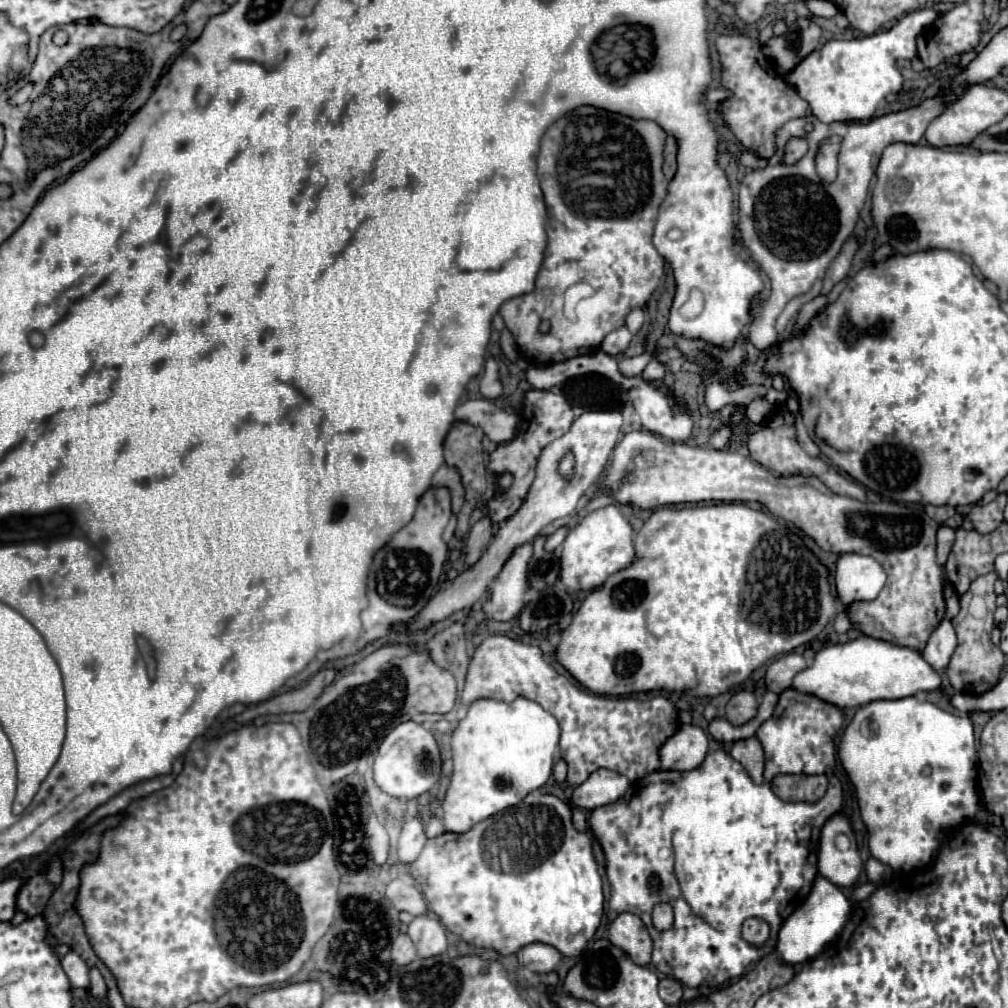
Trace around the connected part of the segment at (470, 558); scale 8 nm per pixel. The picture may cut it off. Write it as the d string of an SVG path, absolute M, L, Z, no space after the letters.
M485 515L469 531L467 557L465 557L465 565L467 567L471 567L481 557L481 551L485 551L485 547L491 541L491 537L493 537L493 521L491 521L489 515Z

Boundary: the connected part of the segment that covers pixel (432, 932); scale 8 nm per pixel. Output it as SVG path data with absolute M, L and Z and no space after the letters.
M431 915L413 917L413 921L409 923L409 929L407 929L407 935L415 943L417 955L421 959L433 957L433 955L441 955L447 949L445 927L441 925L439 919L431 917Z

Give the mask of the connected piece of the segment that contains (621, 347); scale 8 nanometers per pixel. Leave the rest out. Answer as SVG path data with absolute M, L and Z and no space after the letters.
M621 327L621 329L617 329L617 331L611 331L611 333L603 339L601 351L607 353L607 355L625 353L627 347L629 347L629 343L631 343L631 339L633 339L633 335L629 333L629 329L627 329L627 327Z

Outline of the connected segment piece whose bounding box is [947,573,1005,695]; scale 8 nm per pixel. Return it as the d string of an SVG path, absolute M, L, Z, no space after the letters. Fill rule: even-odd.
M989 573L989 575L983 575L979 579L975 579L969 587L969 591L961 597L961 611L959 615L953 619L953 627L957 631L957 639L959 639L959 645L955 649L955 653L951 655L951 663L949 663L949 669L947 669L947 675L949 675L949 681L953 685L955 691L959 693L969 693L969 695L981 695L985 691L989 691L999 675L1001 675L1001 667L1003 667L1003 653L993 645L991 641L991 629L993 629L993 613L997 609L995 605L995 591L993 591L993 583L995 583L997 575L995 573ZM973 597L981 597L985 599L985 605L987 605L987 613L983 619L977 619L969 605L971 605L971 599Z

